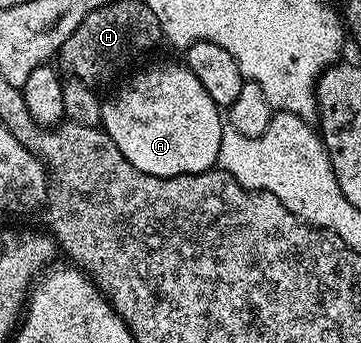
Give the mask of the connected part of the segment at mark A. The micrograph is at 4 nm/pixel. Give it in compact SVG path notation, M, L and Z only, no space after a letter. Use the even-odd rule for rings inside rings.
M187 63L156 64L145 72L136 72L125 88L120 88L109 100L101 103L104 132L122 150L122 154L138 170L151 176L189 176L206 172L217 167L218 146L222 146L222 130L225 121L221 109L216 107L214 98L206 94L202 82L194 78Z

